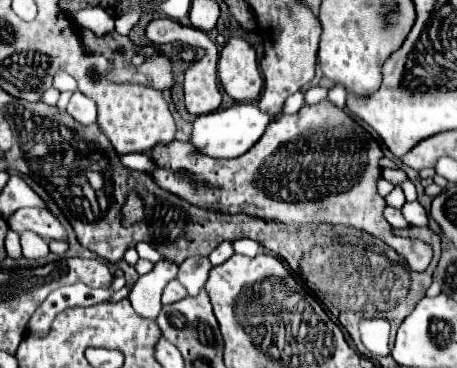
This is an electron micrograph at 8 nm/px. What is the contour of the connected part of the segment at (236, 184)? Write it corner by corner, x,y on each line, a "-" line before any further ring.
323,100
319,106
303,106
295,116
283,116
267,126
263,138
243,156
233,160
217,160
207,154
201,154
191,142
173,140
169,146
155,146
157,150
167,150
167,154
151,154
157,162
155,182
169,190
171,194
187,200
189,204
219,212
219,214
247,214
261,220
275,220
285,226
303,226
303,224
331,224
331,226
353,226
361,232
371,234
373,238
383,240
391,246
413,272
425,272
431,262
431,246
417,240
397,238
391,234
391,226
383,218
385,200
377,194
375,180
381,174
379,158
383,156
379,144
371,134
361,128
347,110
335,110
331,102

